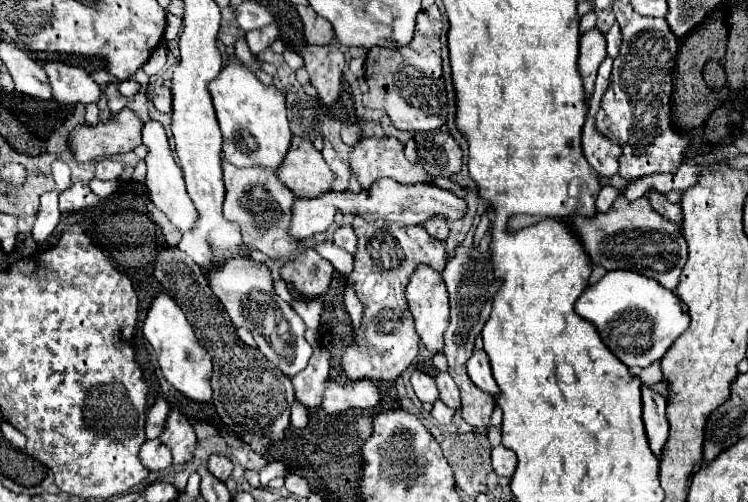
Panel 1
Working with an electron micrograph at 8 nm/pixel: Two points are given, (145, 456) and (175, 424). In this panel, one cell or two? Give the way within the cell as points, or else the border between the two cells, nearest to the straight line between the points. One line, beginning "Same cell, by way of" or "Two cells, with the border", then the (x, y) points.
Two cells, with the border (159, 438), (159, 440), (164, 445), (166, 445), (166, 447), (169, 449), (169, 452), (172, 454), (173, 466)

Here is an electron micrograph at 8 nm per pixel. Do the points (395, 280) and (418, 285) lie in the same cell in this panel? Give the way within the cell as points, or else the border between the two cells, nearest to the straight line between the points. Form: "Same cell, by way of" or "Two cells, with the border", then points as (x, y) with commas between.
Two cells, with the border (415, 325), (405, 294), (409, 278), (412, 276), (413, 270), (416, 270), (416, 267), (421, 264), (429, 265), (432, 269), (441, 272)

